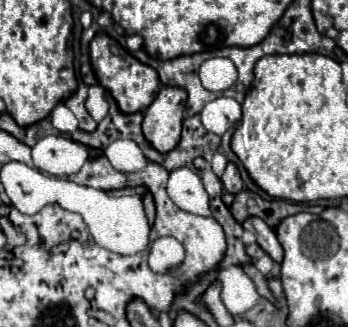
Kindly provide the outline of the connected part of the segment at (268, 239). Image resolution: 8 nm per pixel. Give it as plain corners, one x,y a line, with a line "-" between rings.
252,217
252,219
246,219
244,223
242,223
242,227
246,229
246,231
250,231
250,233
254,233
256,235
256,241
258,241
258,245
274,259
274,261
282,261
282,247
280,247
280,243
278,243
278,239
276,239
276,233
274,233
274,229
272,227
268,227
262,219
256,219
256,217

